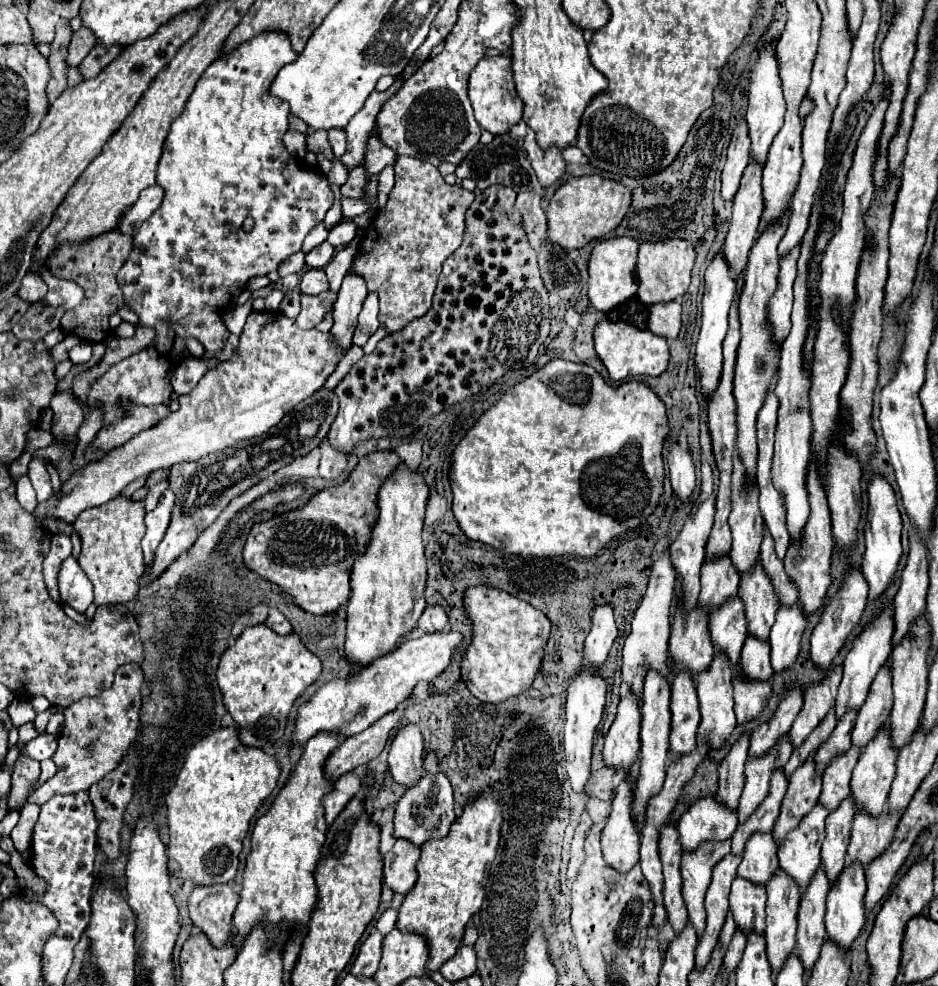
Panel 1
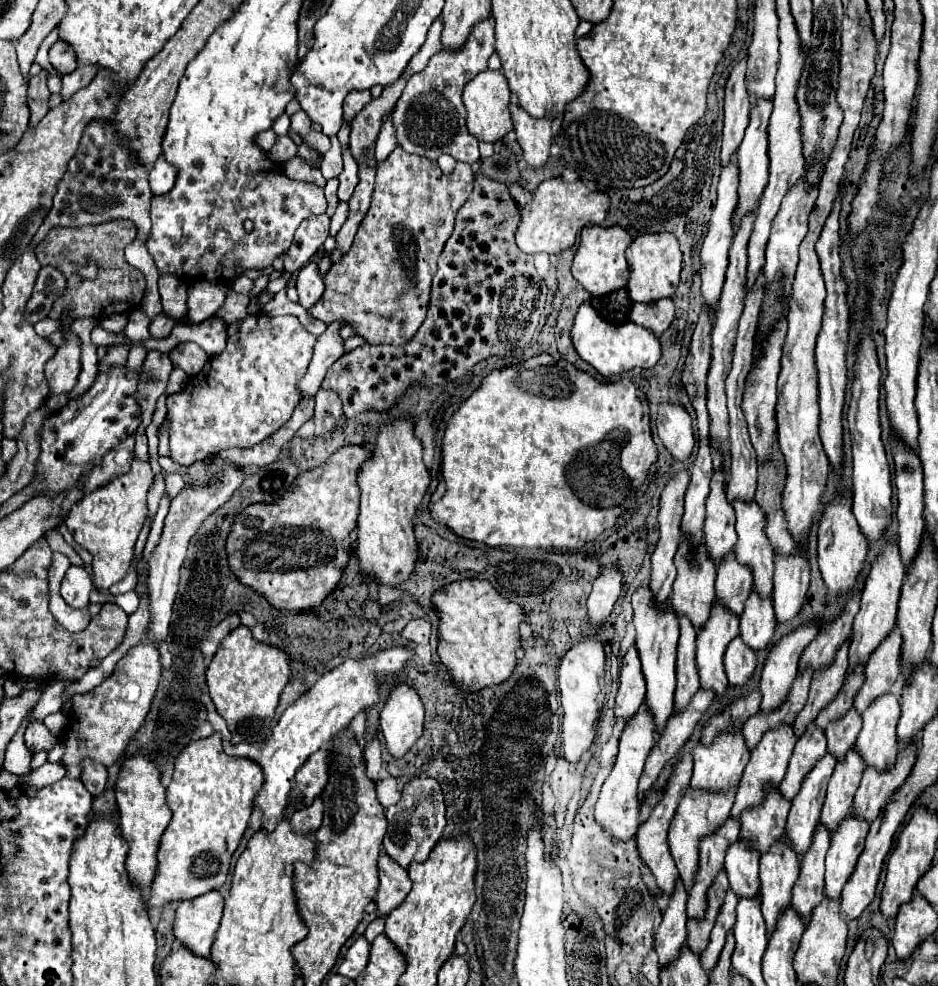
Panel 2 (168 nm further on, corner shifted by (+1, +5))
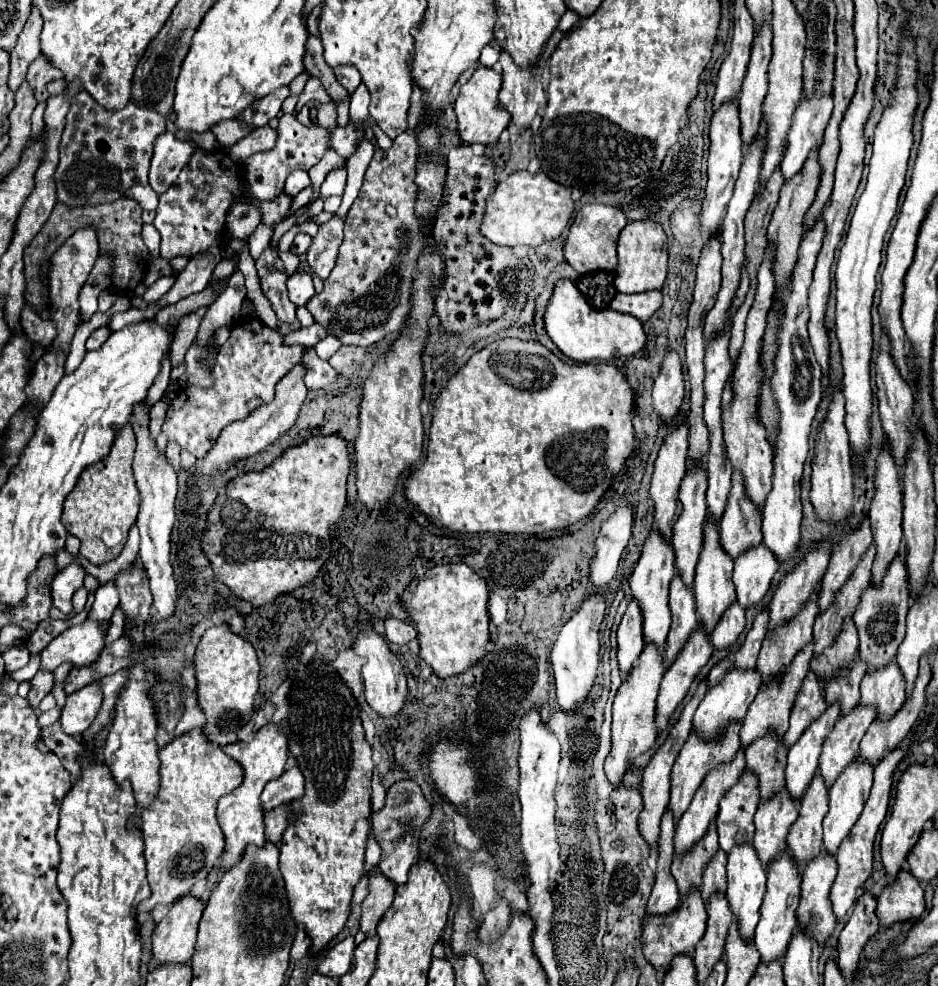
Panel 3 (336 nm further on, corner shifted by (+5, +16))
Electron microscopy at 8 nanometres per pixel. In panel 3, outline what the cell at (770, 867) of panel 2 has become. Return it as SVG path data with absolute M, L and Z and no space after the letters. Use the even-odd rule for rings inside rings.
M781 788L773 798L761 800L755 812L755 838L753 846L767 866L767 860L775 856L775 852L783 852L787 848L787 832L795 822L797 806L787 788Z

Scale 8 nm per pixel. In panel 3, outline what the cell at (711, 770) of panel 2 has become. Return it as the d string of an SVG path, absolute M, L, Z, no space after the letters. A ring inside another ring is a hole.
M741 668L727 670L727 674L711 688L711 692L707 692L703 702L699 704L699 708L693 716L695 732L699 732L699 736L703 736L707 740L715 740L719 736L721 726L727 726L729 722L735 722L735 720L743 720L749 704L753 702L753 698L759 692L759 686L761 686L761 676L755 668L753 670L741 670Z

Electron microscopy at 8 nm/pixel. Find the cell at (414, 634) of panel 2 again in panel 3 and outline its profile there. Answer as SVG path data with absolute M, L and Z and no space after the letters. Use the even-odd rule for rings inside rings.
M395 618L383 620L383 632L385 632L387 640L391 640L393 644L399 644L399 646L409 644L417 636L417 632L415 632L415 628L411 624L395 620Z

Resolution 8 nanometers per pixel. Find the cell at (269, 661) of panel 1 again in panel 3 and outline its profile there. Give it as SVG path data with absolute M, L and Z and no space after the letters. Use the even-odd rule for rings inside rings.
M211 626L201 636L193 656L197 702L205 714L203 734L211 744L225 746L237 740L237 732L253 714L253 700L259 688L259 662L253 646L241 636L233 634L229 626Z

